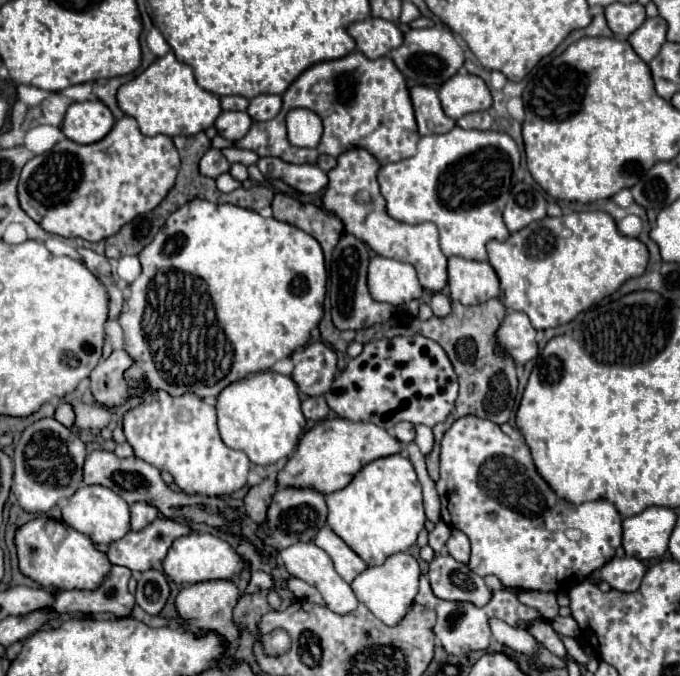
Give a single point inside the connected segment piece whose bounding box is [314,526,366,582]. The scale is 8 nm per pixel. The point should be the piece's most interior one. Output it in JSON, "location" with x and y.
{"location":[348,564]}

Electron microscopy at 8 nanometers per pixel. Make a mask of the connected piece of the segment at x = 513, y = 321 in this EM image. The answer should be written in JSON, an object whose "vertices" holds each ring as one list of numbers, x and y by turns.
{"vertices":[[522,312,506,314,496,336,500,346,508,348,508,352,514,356,518,364,526,364,530,358,538,354,536,330,532,328,528,316]]}

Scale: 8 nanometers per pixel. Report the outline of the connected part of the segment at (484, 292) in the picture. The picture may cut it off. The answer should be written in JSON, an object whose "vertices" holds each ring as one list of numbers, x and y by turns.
{"vertices":[[458,256,448,258,448,288,452,300,464,306,482,304,490,298,498,298,500,294,498,276,488,262]]}

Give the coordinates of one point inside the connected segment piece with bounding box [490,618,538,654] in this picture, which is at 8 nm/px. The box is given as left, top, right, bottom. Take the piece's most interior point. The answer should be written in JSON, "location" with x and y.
{"location":[518,639]}

